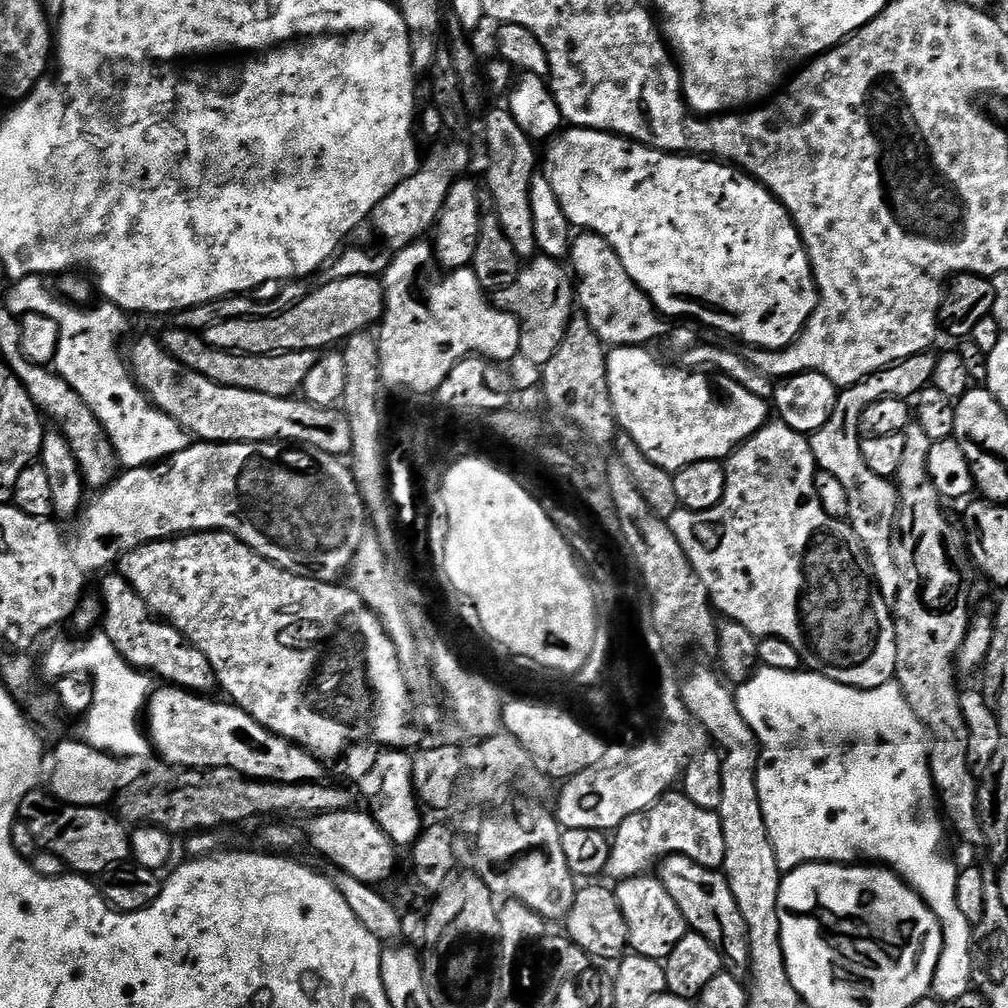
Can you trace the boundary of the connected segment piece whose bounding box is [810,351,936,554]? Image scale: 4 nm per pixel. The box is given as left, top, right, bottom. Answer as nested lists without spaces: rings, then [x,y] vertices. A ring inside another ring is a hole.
[[[926,351],[870,374],[862,382],[843,389],[837,395],[830,422],[826,422],[822,430],[811,433],[810,443],[816,467],[819,471],[834,474],[834,478],[842,482],[846,498],[850,498],[847,523],[864,545],[864,551],[869,554],[875,553],[876,544],[891,545],[894,535],[893,521],[896,519],[896,511],[900,508],[900,494],[889,477],[874,474],[874,470],[866,466],[866,458],[860,452],[860,416],[866,410],[866,406],[870,406],[870,402],[878,402],[882,398],[897,396],[911,401],[923,388],[931,385],[935,365],[936,356],[931,351]]]

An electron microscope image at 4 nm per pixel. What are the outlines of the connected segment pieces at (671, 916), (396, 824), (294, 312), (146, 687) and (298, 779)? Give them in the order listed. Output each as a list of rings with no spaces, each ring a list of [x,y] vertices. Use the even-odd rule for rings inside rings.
[[[645,874],[621,880],[615,885],[614,891],[618,906],[622,906],[622,918],[626,918],[628,946],[635,955],[662,962],[690,931],[682,910],[678,910],[678,902],[670,898],[666,886],[662,886],[655,875]]]
[[[356,745],[345,753],[346,774],[351,782],[360,788],[362,797],[367,798],[369,811],[374,820],[398,848],[411,847],[424,829],[420,818],[419,803],[412,787],[412,778],[406,767],[409,755],[402,750],[369,750],[367,745]],[[368,766],[372,766],[368,769]]]
[[[377,277],[342,278],[329,284],[321,283],[298,306],[277,316],[261,320],[235,320],[210,326],[202,335],[210,345],[223,352],[274,354],[298,350],[328,350],[349,340],[354,334],[379,325],[384,315],[384,285]]]
[[[92,634],[76,652],[70,640],[52,643],[43,660],[40,660],[41,673],[56,682],[66,675],[87,675],[92,672],[94,681],[92,704],[83,717],[79,739],[90,747],[113,757],[144,758],[151,755],[151,741],[144,735],[142,713],[145,711],[149,696],[154,691],[154,680],[138,668],[132,668],[114,650],[110,638],[102,634]],[[89,639],[89,640],[88,640]],[[153,683],[153,684],[152,684]]]
[[[197,694],[192,704],[192,758],[206,758],[206,770],[229,768],[239,776],[247,776],[250,780],[269,780],[272,784],[310,784],[325,779],[325,765],[306,749],[262,726],[237,704],[224,702],[219,708],[216,704],[207,704],[206,700],[203,695]]]

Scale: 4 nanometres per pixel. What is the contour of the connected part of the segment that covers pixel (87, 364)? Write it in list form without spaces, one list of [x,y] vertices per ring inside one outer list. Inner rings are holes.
[[[27,276],[15,281],[3,297],[10,314],[18,318],[26,312],[42,314],[58,326],[58,350],[54,370],[67,382],[70,390],[90,406],[94,418],[104,428],[117,461],[125,469],[144,468],[186,450],[190,443],[187,430],[170,414],[154,406],[147,394],[132,379],[125,353],[120,352],[120,339],[130,320],[129,313],[116,304],[100,302],[97,308],[77,306],[64,299],[42,276]],[[89,310],[89,312],[87,312]]]

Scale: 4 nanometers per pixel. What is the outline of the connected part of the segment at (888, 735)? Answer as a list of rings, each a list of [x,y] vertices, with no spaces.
[[[757,667],[745,684],[735,689],[736,705],[742,714],[742,718],[752,728],[757,741],[762,745],[762,752],[769,756],[769,760],[759,765],[756,770],[756,785],[758,786],[758,802],[762,802],[762,818],[766,818],[766,830],[770,834],[770,842],[774,846],[776,861],[781,873],[793,872],[795,868],[801,868],[804,864],[855,864],[857,862],[871,862],[881,866],[887,866],[897,872],[908,885],[916,891],[934,910],[934,918],[942,926],[942,938],[944,949],[942,958],[938,958],[938,970],[934,974],[931,995],[946,1006],[958,998],[965,996],[972,988],[972,967],[970,966],[970,950],[972,949],[973,925],[966,922],[962,910],[958,906],[958,868],[952,865],[946,857],[940,853],[940,847],[944,844],[944,830],[941,822],[930,809],[924,808],[928,799],[934,796],[932,775],[928,769],[928,742],[924,730],[924,723],[910,710],[910,702],[906,702],[904,692],[900,685],[893,682],[883,684],[877,688],[855,688],[846,686],[842,682],[834,682],[825,676],[811,670],[799,672],[787,672],[786,670],[774,670],[773,668]]]

